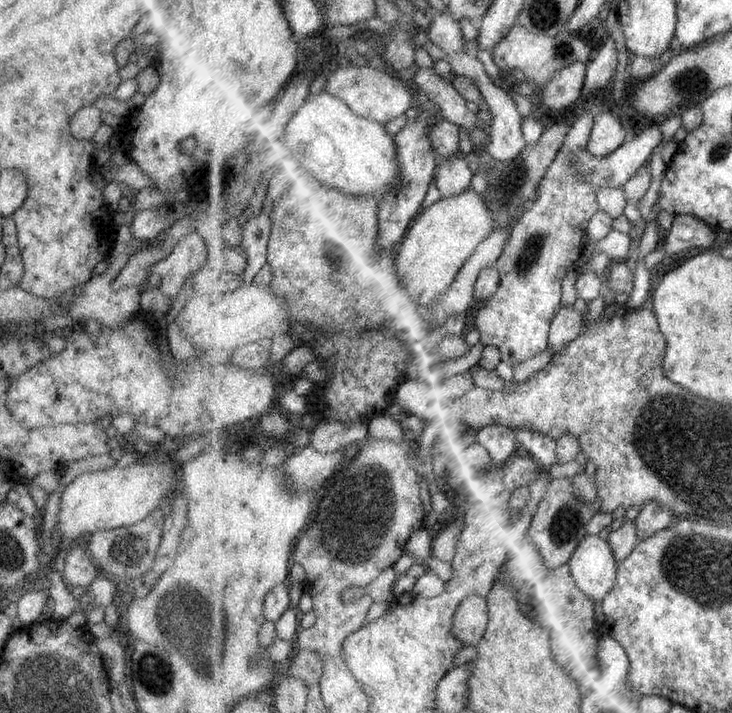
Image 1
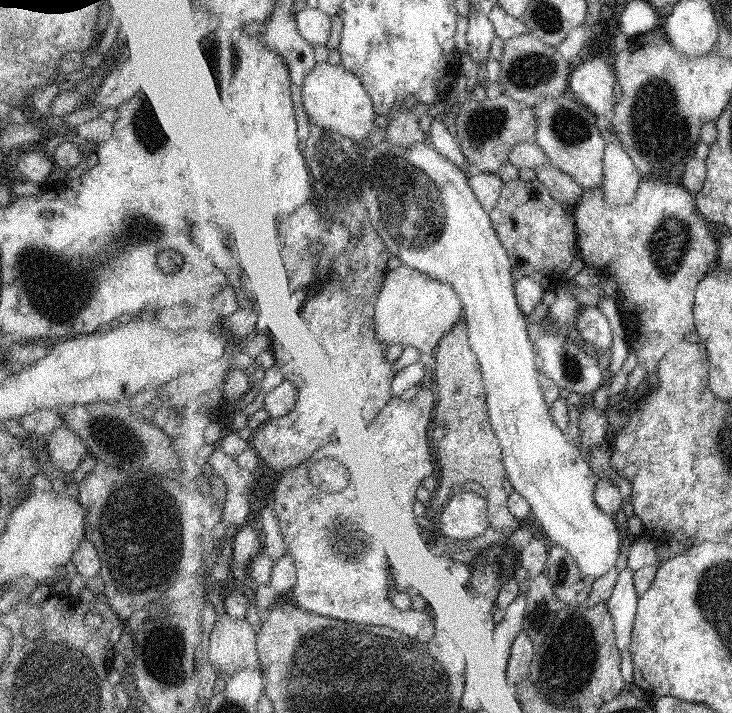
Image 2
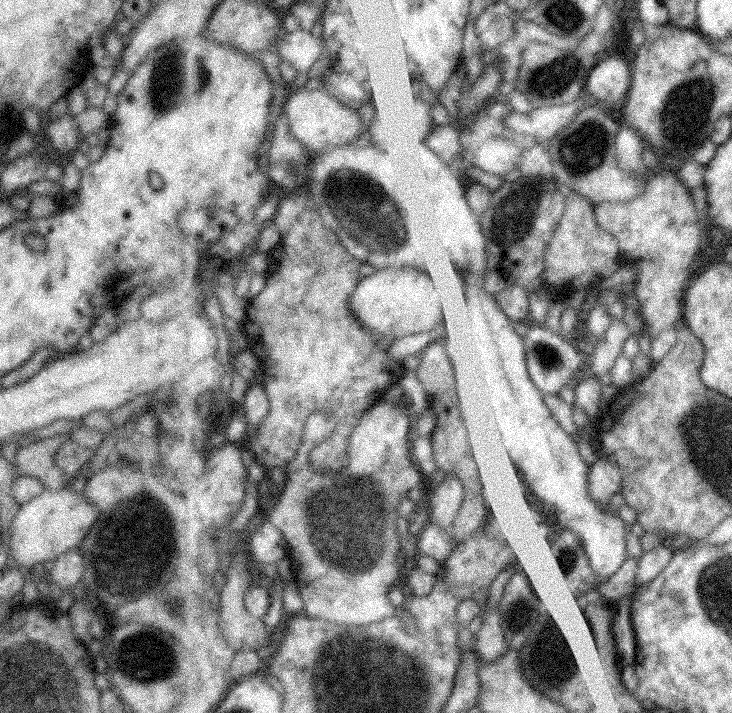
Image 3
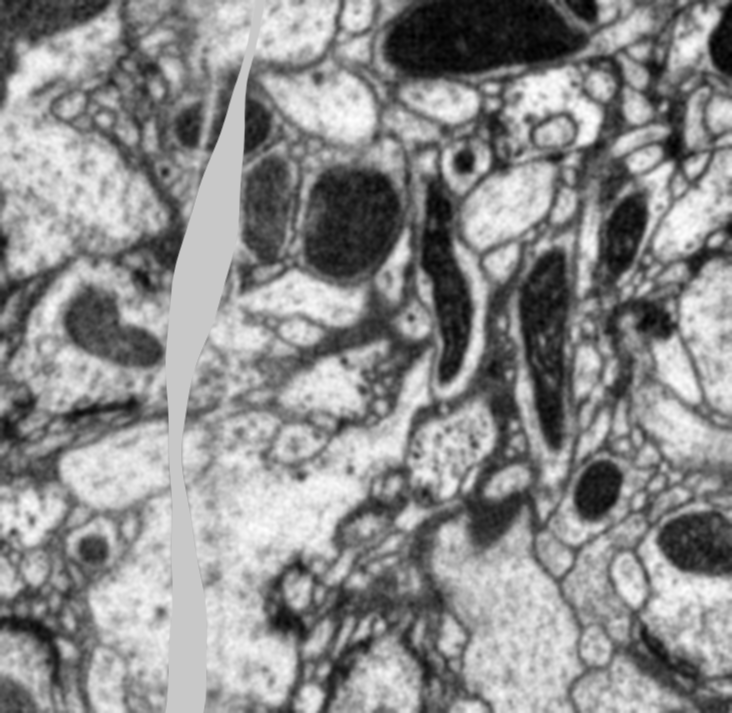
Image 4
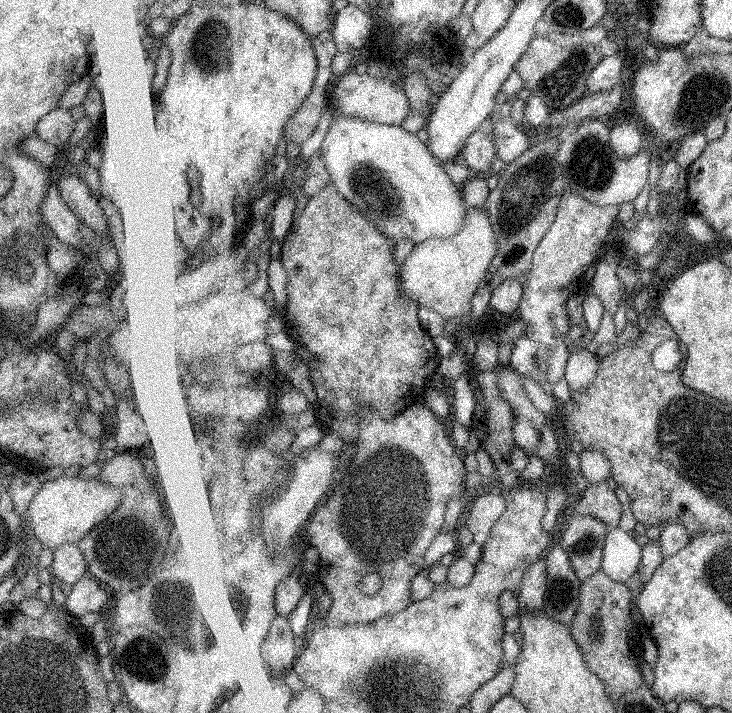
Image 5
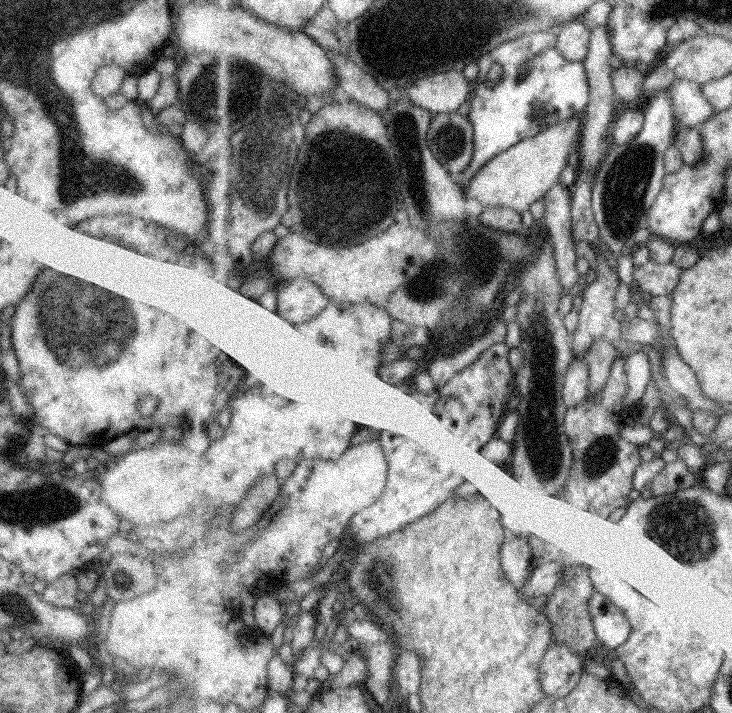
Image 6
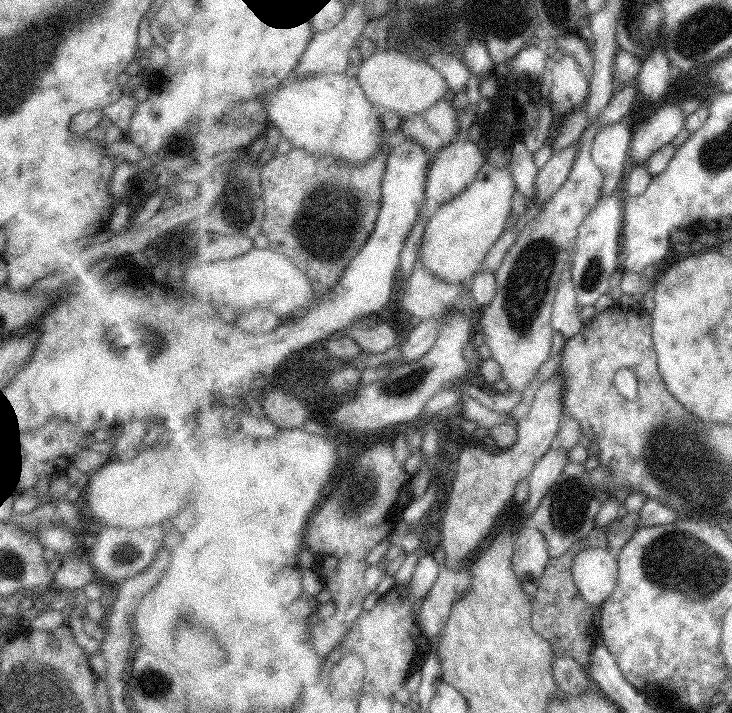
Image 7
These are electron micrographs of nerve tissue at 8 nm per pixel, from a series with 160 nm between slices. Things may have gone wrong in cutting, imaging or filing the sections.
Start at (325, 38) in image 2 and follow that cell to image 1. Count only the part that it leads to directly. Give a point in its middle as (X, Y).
(350, 3)

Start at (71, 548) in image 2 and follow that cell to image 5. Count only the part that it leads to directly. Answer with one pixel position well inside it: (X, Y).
(64, 509)

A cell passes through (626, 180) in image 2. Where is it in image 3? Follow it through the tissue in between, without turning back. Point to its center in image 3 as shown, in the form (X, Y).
(630, 143)

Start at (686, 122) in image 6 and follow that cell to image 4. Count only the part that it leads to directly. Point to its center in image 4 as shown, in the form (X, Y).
(697, 140)

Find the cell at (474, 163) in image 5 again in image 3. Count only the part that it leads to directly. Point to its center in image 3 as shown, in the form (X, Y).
(500, 156)

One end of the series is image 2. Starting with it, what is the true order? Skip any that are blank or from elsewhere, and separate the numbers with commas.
2, 3, 5, 1, 7, 4, 6

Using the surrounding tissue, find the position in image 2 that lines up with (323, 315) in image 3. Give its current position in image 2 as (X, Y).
(355, 312)

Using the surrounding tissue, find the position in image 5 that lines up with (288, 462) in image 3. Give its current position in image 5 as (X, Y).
(338, 446)

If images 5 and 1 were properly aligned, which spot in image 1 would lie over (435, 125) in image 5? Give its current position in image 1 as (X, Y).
(414, 122)

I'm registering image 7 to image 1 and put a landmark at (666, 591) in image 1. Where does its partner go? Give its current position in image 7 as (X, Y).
(654, 595)

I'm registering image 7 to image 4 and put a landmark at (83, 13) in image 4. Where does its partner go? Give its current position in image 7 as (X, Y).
(111, 32)

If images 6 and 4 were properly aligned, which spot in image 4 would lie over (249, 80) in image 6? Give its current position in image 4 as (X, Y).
(256, 105)

